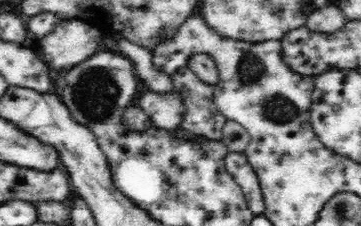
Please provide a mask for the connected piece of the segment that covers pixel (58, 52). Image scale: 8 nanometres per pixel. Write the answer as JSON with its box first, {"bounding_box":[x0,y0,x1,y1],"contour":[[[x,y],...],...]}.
{"bounding_box":[39,20,103,73],"contour":[[[85,20],[61,21],[51,33],[39,39],[39,50],[43,61],[49,63],[53,71],[67,73],[73,63],[81,63],[93,57],[99,49],[103,37],[97,24]]]}

